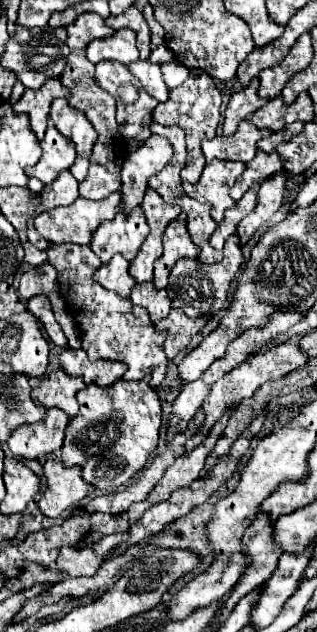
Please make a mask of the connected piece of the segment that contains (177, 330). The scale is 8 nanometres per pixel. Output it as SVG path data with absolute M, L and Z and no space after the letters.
M171 309L169 317L160 320L155 327L157 329L167 329L165 351L167 351L167 357L173 359L181 349L185 349L189 345L191 337L197 335L206 324L207 319L203 316L192 319L179 309Z

